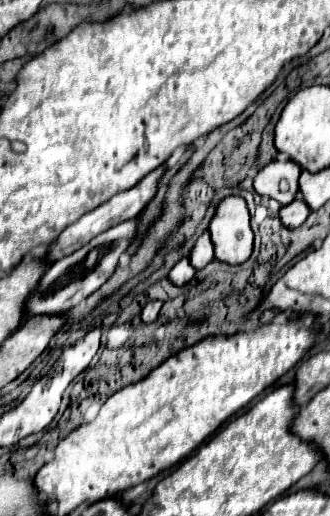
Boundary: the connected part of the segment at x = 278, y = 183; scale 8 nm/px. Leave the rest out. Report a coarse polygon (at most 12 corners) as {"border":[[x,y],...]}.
{"border":[[279,154],[253,180],[281,206],[295,200],[301,168]]}

